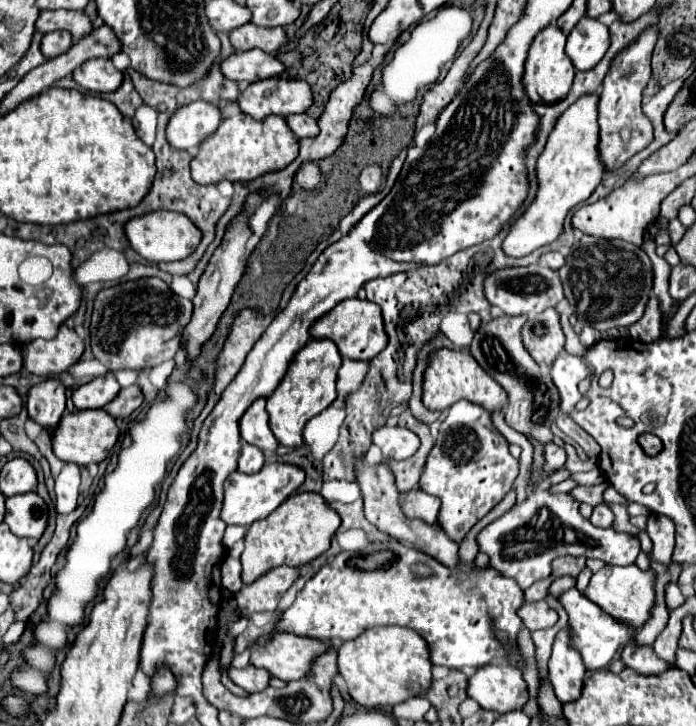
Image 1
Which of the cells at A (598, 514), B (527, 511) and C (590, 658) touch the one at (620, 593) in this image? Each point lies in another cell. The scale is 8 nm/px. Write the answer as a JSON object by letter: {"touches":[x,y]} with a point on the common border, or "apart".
{"A":"apart","B":{"touches":[620,565]},"C":{"touches":[609,613]}}

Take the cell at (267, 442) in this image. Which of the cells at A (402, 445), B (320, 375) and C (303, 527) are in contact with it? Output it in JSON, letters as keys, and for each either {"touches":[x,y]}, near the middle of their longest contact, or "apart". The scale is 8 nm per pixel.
{"A":"apart","B":{"touches":[269,421]},"C":"apart"}

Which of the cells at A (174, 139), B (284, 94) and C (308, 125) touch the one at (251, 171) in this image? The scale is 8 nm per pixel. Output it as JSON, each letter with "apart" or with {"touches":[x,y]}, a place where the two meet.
{"A":{"touches":[210,134]},"B":{"touches":[262,118]},"C":{"touches":[289,128]}}

